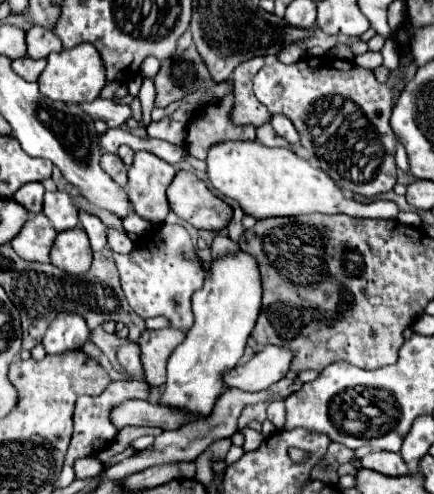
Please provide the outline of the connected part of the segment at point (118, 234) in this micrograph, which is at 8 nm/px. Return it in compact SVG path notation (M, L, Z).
M108 228L108 244L114 252L130 252L134 248L134 242L128 238L126 230Z

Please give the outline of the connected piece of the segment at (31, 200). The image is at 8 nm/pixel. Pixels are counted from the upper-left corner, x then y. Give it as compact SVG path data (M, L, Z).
M30 182L22 186L18 194L14 194L14 200L22 204L30 214L38 214L42 212L42 196L44 196L44 186L38 182Z

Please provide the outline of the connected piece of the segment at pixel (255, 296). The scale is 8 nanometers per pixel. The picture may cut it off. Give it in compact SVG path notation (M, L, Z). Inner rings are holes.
M230 252L214 258L208 264L208 276L204 286L194 292L194 326L186 332L186 340L174 350L168 360L166 392L160 404L186 408L190 412L208 416L214 408L216 398L222 394L222 374L226 368L238 364L244 354L246 340L256 326L262 310L262 276L258 260L244 252Z

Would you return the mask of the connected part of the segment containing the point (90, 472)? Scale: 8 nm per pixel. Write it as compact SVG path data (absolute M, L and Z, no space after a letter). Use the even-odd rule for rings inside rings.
M80 458L78 462L74 462L74 470L76 470L76 478L90 478L90 476L98 476L102 472L102 462L98 458Z

